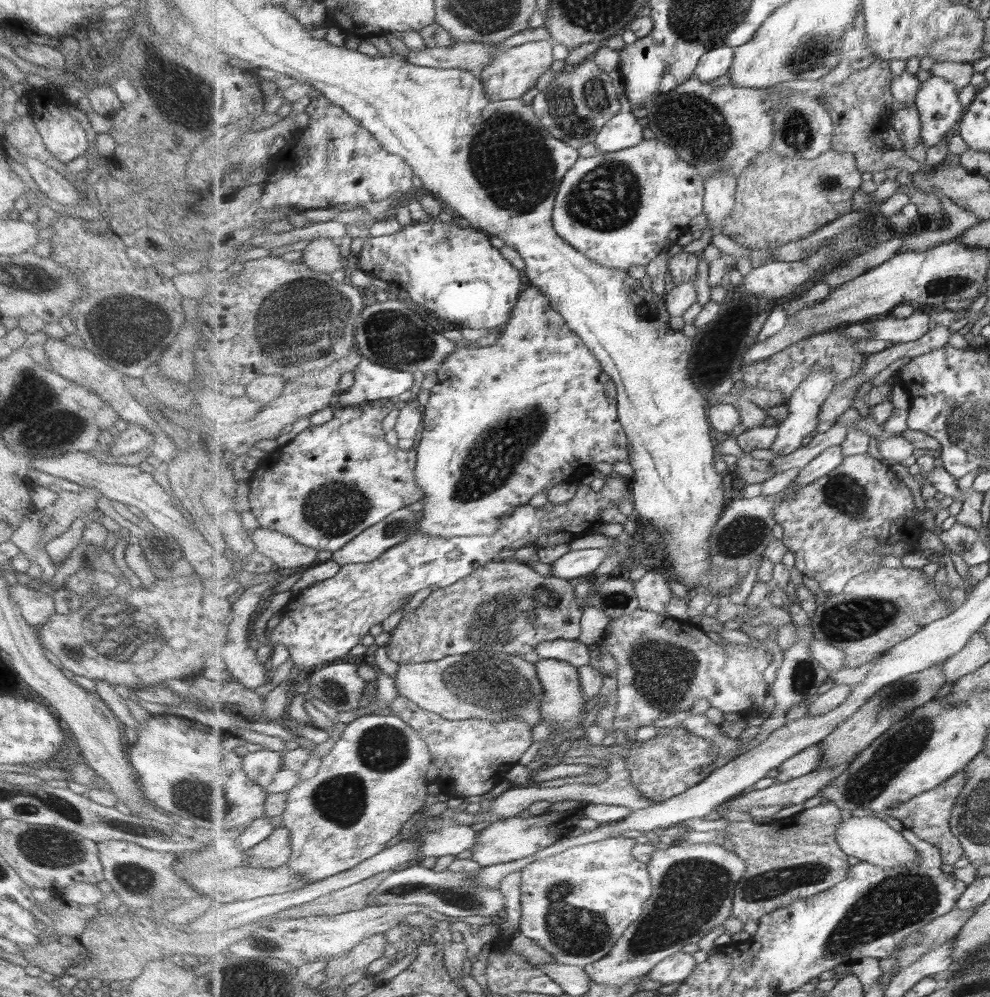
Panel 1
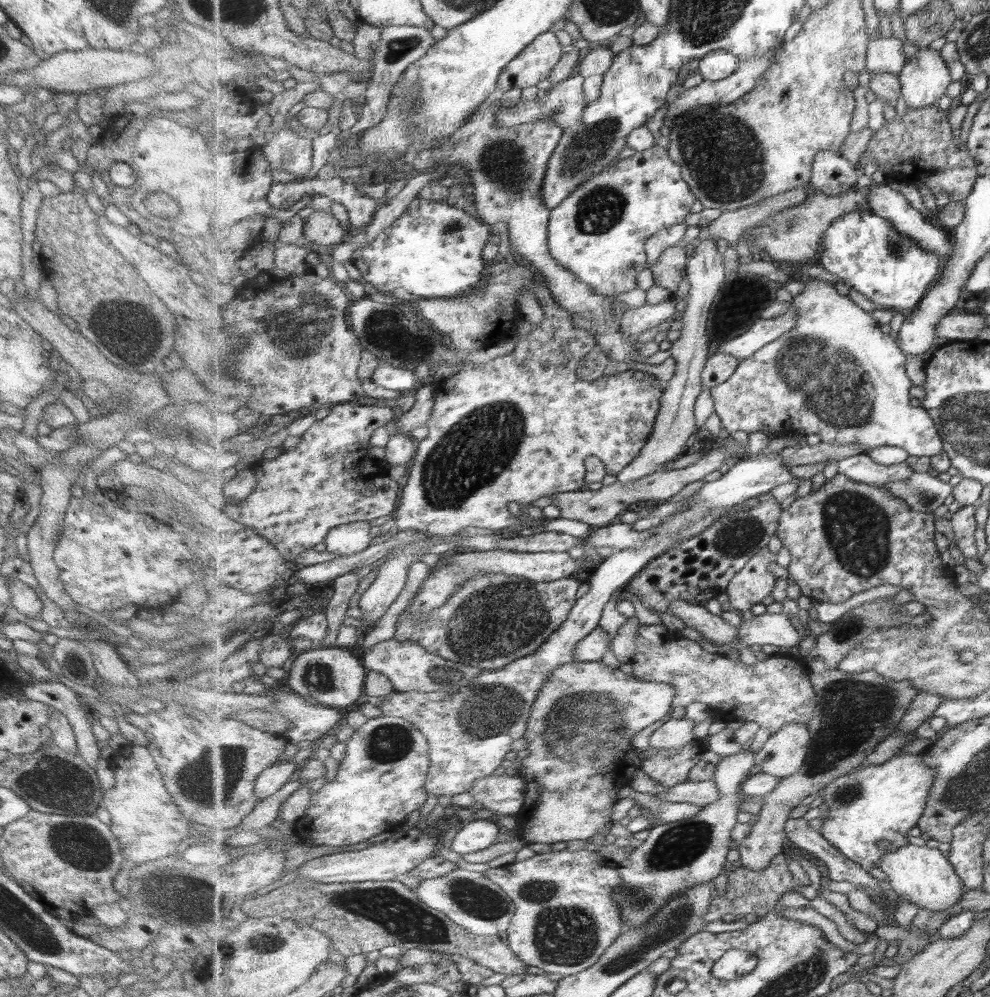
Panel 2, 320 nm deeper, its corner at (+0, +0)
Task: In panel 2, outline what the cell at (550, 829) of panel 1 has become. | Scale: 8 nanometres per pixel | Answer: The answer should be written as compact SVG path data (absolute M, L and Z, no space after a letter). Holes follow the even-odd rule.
M573 661L558 666L533 704L528 720L529 730L524 738L533 744L545 744L545 748L552 750L559 758L533 754L523 760L521 771L518 772L526 783L525 807L517 815L521 839L526 844L548 845L584 840L590 847L589 841L593 836L603 832L605 826L613 822L613 808L619 802L619 790L629 786L636 772L642 768L642 760L639 760L637 749L633 747L633 738L647 726L665 718L674 708L675 700L676 688L673 685L641 680L602 661Z

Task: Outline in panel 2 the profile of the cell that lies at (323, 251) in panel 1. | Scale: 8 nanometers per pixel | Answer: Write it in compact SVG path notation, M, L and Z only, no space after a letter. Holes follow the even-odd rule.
M314 211L305 220L304 237L320 248L331 247L344 242L350 234L342 222L331 211Z

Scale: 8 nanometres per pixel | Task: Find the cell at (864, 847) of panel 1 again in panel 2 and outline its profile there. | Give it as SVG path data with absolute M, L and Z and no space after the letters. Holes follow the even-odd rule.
M908 844L899 849L891 850L887 846L887 855L879 861L879 868L887 875L892 890L900 898L907 900L921 909L939 912L959 904L964 899L964 882L957 875L955 866L949 861L939 848L929 848L929 846L915 846Z

